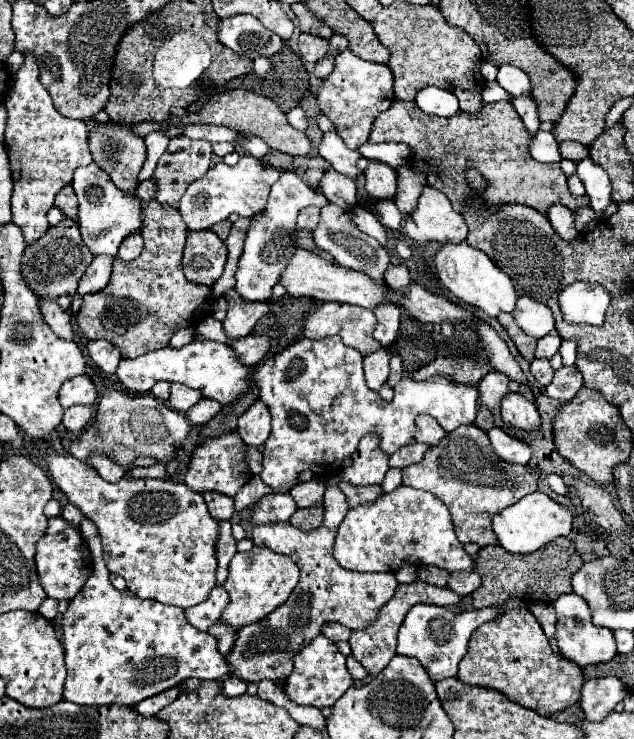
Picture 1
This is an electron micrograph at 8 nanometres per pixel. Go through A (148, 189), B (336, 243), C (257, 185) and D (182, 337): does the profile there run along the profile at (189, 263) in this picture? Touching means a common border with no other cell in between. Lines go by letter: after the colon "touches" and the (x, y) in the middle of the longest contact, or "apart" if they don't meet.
A: apart
B: apart
C: touches (199, 229)
D: apart

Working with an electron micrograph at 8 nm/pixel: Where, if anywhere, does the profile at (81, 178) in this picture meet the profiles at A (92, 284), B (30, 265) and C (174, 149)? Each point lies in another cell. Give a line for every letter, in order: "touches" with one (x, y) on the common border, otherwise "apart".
A: touches (104, 254)
B: touches (83, 241)
C: apart

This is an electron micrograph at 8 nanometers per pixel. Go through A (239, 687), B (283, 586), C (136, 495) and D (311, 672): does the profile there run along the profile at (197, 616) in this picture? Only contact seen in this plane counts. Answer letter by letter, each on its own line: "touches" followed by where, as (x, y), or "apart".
A: apart
B: touches (227, 603)
C: touches (202, 601)
D: apart

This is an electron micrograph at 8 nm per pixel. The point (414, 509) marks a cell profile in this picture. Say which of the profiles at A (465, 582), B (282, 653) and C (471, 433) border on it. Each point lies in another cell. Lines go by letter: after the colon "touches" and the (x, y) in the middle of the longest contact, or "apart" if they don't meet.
A: touches (461, 570)
B: touches (345, 567)
C: touches (442, 503)

